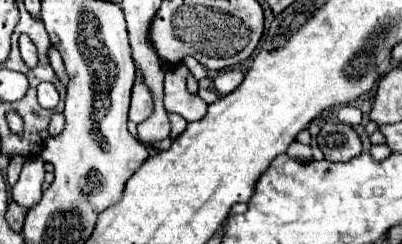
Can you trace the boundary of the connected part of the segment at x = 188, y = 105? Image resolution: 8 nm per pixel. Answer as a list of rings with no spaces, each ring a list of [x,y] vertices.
[[[184,63],[167,70],[164,80],[164,107],[167,111],[182,115],[186,121],[198,121],[206,115],[208,105],[198,95],[188,93],[186,78],[189,73]]]

